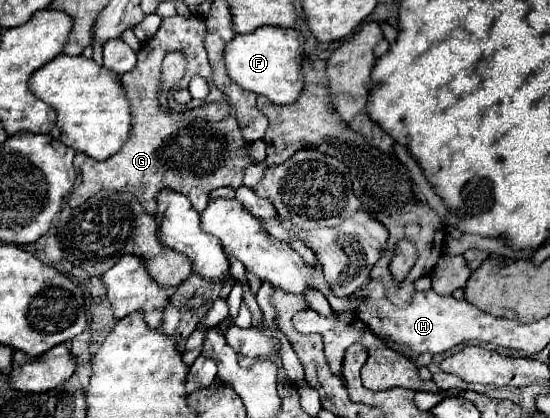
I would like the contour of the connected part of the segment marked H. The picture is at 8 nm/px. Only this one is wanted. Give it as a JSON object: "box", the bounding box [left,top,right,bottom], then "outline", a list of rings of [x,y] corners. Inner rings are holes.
{"box":[357,279,501,353],"outline":[[[381,279],[369,281],[369,295],[363,301],[363,307],[357,311],[359,319],[379,337],[391,337],[395,343],[409,347],[415,353],[443,353],[451,347],[477,339],[483,343],[493,343],[493,329],[501,325],[489,313],[483,313],[473,303],[465,299],[455,299],[453,295],[439,295],[435,291],[415,291],[407,301],[407,307],[397,307],[385,297],[385,285]]]}

